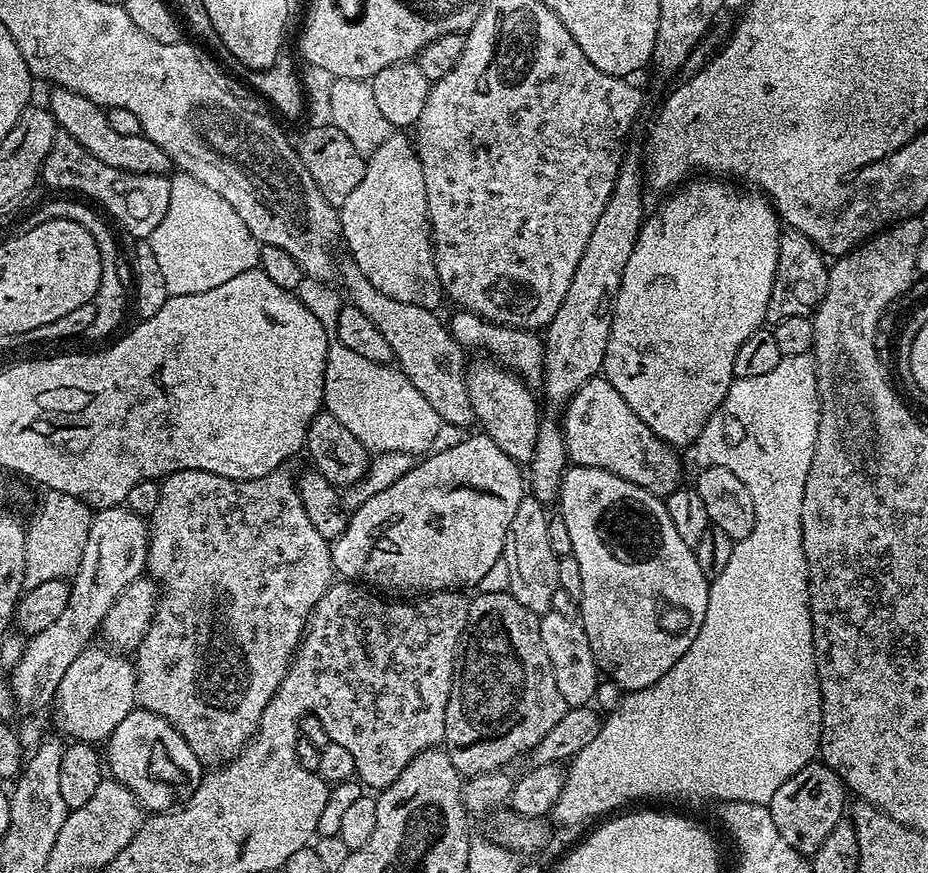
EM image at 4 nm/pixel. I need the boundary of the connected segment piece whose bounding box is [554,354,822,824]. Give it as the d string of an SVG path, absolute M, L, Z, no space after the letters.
M798 354L798 355L797 355L797 356L781 356L781 357L780 357L780 361L779 361L779 362L778 362L778 366L774 366L774 370L770 370L770 371L768 371L768 372L767 372L767 373L766 373L766 374L758 374L758 378L742 378L742 379L741 379L741 380L737 380L737 379L733 379L733 381L732 381L732 385L731 385L731 386L730 386L730 390L729 390L729 391L728 391L728 393L727 393L727 394L726 394L726 398L725 398L725 399L724 399L724 401L722 401L722 402L721 402L721 404L720 404L720 405L719 405L719 406L718 406L718 410L714 410L714 414L713 414L713 415L712 415L712 417L710 417L710 418L709 418L709 420L708 420L708 421L707 421L707 422L706 422L706 426L705 426L705 427L704 427L704 429L703 429L703 430L702 430L702 434L701 434L701 435L700 435L700 437L698 437L698 438L697 438L697 439L696 439L696 442L695 442L695 445L694 445L694 451L696 451L696 460L697 460L697 462L698 462L698 463L697 463L697 465L700 465L700 466L707 466L707 465L709 465L709 464L713 464L713 465L714 465L714 466L726 466L726 470L730 470L730 474L734 474L734 475L736 475L736 477L738 477L738 478L739 478L739 480L741 480L741 482L742 482L742 486L746 486L746 490L750 490L750 498L754 498L754 530L750 530L750 534L746 534L746 538L742 538L742 539L741 539L741 540L738 540L738 541L735 541L735 543L733 543L733 545L732 545L732 553L731 553L731 554L730 554L730 563L729 563L729 564L728 564L728 565L726 565L726 570L722 570L722 574L718 574L718 575L717 575L717 576L713 576L713 577L711 577L711 580L710 580L710 583L709 583L709 585L708 585L708 601L707 601L707 602L706 602L706 618L705 618L705 619L704 619L704 621L703 621L703 622L702 622L702 630L698 630L698 638L694 638L694 642L690 642L690 650L686 650L686 654L682 654L682 658L678 658L678 662L674 662L674 666L670 666L670 670L666 670L666 674L662 674L662 678L658 678L658 682L654 682L654 686L646 686L646 687L645 687L645 688L643 688L643 689L642 689L642 690L638 690L638 691L637 691L637 692L629 692L629 693L627 693L627 695L625 695L625 696L624 696L624 697L623 697L623 699L621 699L621 700L620 700L620 701L619 701L619 703L617 703L617 704L616 704L616 705L615 705L615 707L613 707L613 708L612 708L612 709L611 709L611 711L609 711L609 712L612 712L612 711L613 711L613 712L612 712L612 713L610 713L610 714L609 714L609 716L607 716L607 715L605 715L605 716L604 716L604 717L603 717L603 720L602 720L602 723L601 723L601 725L600 725L600 729L599 729L599 730L598 730L598 735L597 735L597 736L596 736L596 737L595 737L595 738L593 738L593 740L592 740L592 741L591 741L591 742L589 742L589 743L588 743L588 745L586 745L586 746L582 746L582 750L581 750L581 751L580 751L580 752L579 752L579 753L578 753L578 755L577 755L577 756L574 756L574 757L572 757L572 759L571 759L571 761L570 761L570 763L569 763L569 764L568 764L568 765L567 765L567 768L566 768L566 775L565 775L565 778L564 778L564 785L563 785L563 786L562 786L562 794L558 794L558 802L557 802L557 803L556 803L556 807L555 807L555 809L554 809L554 816L557 816L557 818L558 818L558 819L560 819L560 820L561 820L561 822L562 822L562 823L564 823L564 824L580 824L580 823L582 823L582 822L583 822L583 820L592 820L592 819L594 819L594 818L595 818L595 816L600 816L600 815L601 815L601 816L600 816L600 817L603 817L603 816L604 816L604 815L605 815L605 814L608 814L608 813L611 813L611 812L612 812L612 811L613 811L613 810L620 810L620 809L623 809L623 808L624 808L624 807L625 807L625 806L628 806L628 805L624 805L624 806L623 806L623 804L628 804L628 803L630 803L630 802L631 802L631 800L652 800L652 799L654 799L654 798L655 798L655 796L705 796L705 798L706 798L706 799L708 799L708 800L716 800L716 801L715 801L715 802L723 802L723 801L725 801L725 800L733 800L733 801L734 801L734 802L754 802L754 803L755 803L755 804L766 804L766 805L767 805L767 804L768 804L768 803L769 803L769 802L770 802L770 798L774 798L774 793L775 793L775 792L776 792L776 791L778 791L778 789L779 789L779 788L780 788L780 787L782 787L782 782L790 782L790 778L794 778L794 774L798 774L798 770L802 770L802 766L806 766L806 765L807 765L807 764L810 764L810 763L813 763L813 761L815 761L815 760L816 760L816 759L817 759L817 756L818 756L818 753L819 753L819 750L820 750L820 723L821 723L821 722L822 722L822 696L821 696L821 695L820 695L820 679L819 679L819 678L818 678L818 670L817 670L817 669L816 669L816 651L815 651L815 650L814 650L814 634L813 634L813 633L812 633L812 611L811 611L811 610L810 610L810 602L809 602L809 601L808 601L808 559L807 559L807 558L806 558L806 554L805 554L805 553L804 553L804 547L803 547L803 546L802 546L802 494L806 494L806 478L807 478L807 477L808 477L808 475L809 475L809 474L810 474L810 466L811 466L811 465L812 465L812 459L813 459L813 458L814 458L814 450L815 450L815 449L816 449L816 439L817 439L817 438L818 438L818 422L819 422L819 421L820 421L820 395L819 395L819 394L818 394L818 378L817 378L817 377L816 377L816 358L815 358L815 355L812 355L812 354Z

